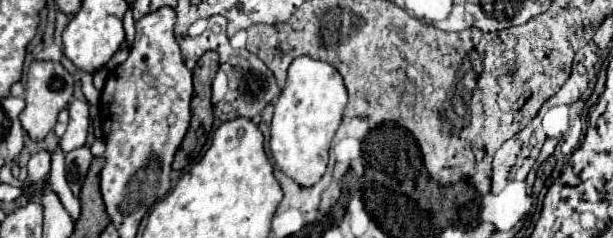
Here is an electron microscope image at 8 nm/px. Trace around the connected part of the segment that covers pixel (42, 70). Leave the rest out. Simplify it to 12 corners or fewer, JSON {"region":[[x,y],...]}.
{"region":[[34,61],[20,121],[32,141],[72,101],[74,75]]}

